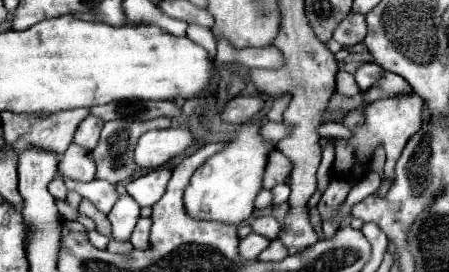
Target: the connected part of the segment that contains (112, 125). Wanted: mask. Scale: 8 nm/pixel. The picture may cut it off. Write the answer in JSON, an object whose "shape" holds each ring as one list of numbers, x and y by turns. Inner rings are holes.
{"shape":[[158,117,152,121,108,121,102,129,100,141,94,147,92,155,96,161,96,179,106,179,110,183,120,183,124,179,130,179,140,167,134,163,134,147,140,139,142,133,152,131,152,129,166,129,170,127,170,117]]}

